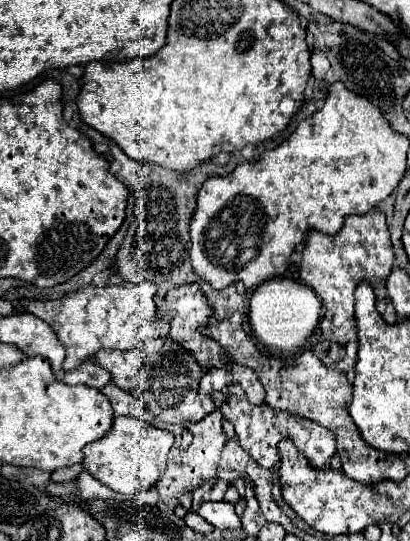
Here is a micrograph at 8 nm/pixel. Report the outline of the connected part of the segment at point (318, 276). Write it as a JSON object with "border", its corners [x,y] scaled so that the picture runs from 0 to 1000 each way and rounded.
{"border":[[[932,392],[888,399],[844,399],[834,436],[800,436],[785,429],[756,429],[746,440],[741,481],[732,492],[732,514],[751,525],[785,558],[790,588],[780,595],[785,621],[805,632],[844,640],[868,628],[863,588],[863,536],[873,521],[907,521],[922,566],[941,555],[941,518],[961,495],[961,462],[946,433],[946,418]]]}

